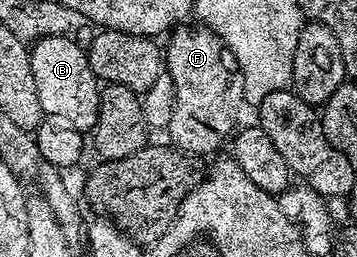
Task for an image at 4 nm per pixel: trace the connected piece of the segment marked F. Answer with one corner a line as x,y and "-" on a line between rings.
179,25
169,32
170,40
164,43
164,69
172,77
172,85
176,87
176,99
172,109
172,121
168,128
169,142
179,151
185,151
191,157
197,155
213,156
218,146
233,136
236,131
234,122
238,119
238,110
244,107
242,98
242,75
238,72
236,57
224,45
222,38
212,33
207,27

